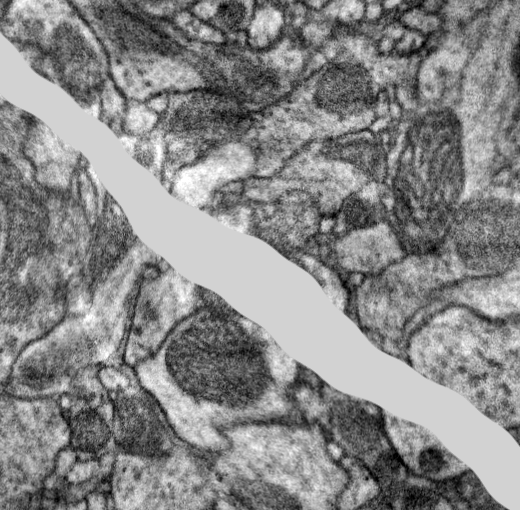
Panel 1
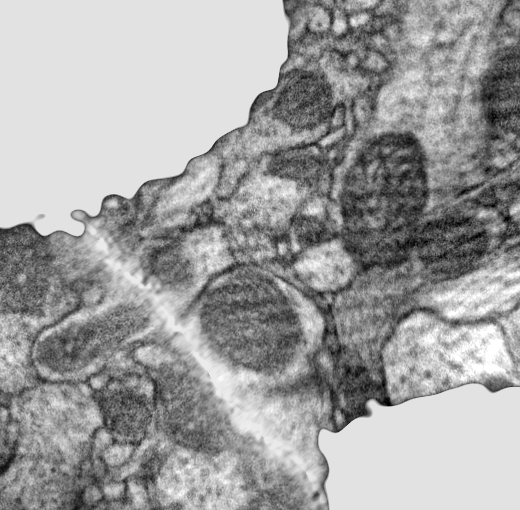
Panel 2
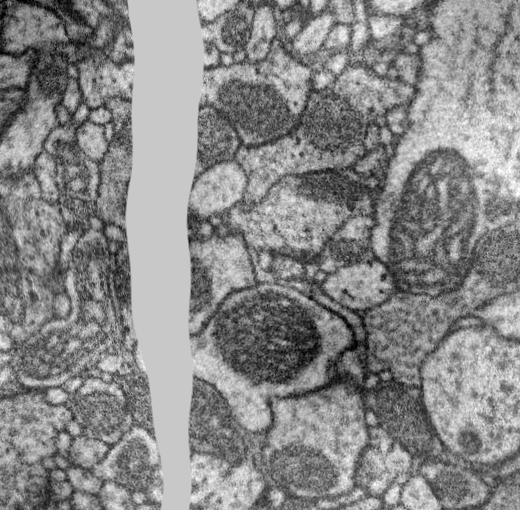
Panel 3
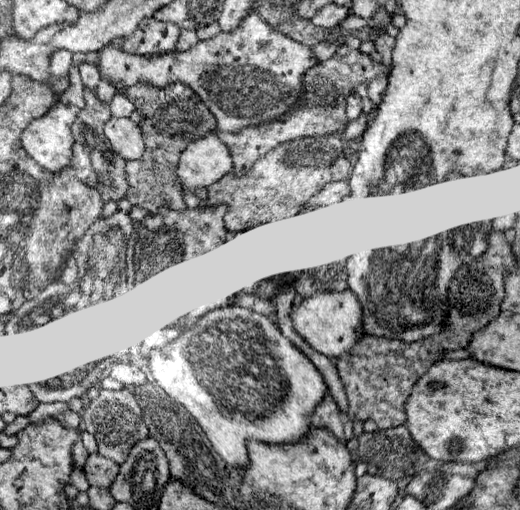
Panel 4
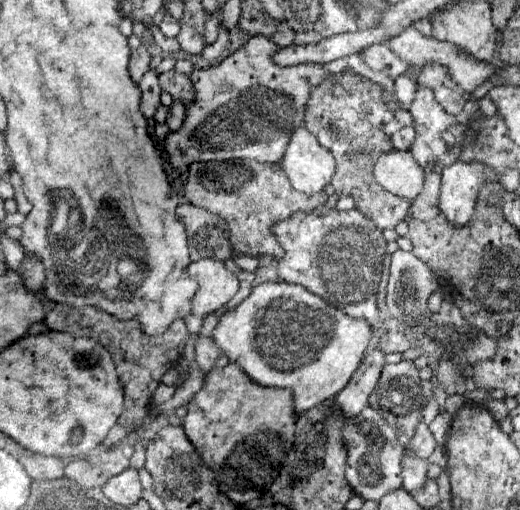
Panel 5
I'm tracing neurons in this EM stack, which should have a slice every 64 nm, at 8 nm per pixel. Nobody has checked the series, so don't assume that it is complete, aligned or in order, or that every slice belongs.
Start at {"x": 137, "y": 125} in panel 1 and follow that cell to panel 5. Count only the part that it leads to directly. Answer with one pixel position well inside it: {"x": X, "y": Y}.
{"x": 397, "y": 173}

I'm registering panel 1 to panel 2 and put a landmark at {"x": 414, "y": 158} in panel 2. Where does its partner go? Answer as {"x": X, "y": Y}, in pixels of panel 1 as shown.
{"x": 454, "y": 136}

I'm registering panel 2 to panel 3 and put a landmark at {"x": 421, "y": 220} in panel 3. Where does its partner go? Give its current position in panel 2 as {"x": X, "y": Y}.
{"x": 371, "y": 200}

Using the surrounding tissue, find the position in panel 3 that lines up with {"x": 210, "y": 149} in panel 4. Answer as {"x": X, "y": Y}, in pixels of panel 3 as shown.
{"x": 230, "y": 167}

